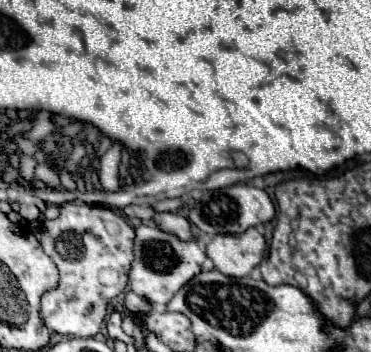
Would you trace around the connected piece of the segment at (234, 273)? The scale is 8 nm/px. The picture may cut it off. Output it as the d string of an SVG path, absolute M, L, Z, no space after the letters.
M250 228L244 234L218 234L206 246L206 254L214 268L228 278L244 278L264 258L264 236Z

